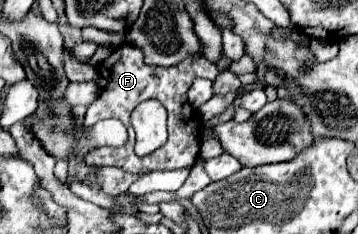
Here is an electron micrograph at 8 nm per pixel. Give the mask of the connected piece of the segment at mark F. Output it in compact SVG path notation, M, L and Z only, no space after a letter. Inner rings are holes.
M123 43L111 51L107 59L101 61L99 73L105 77L107 87L101 89L101 95L97 97L95 103L89 105L87 109L87 129L91 129L99 119L121 119L127 127L128 138L126 143L121 147L95 147L85 155L87 165L95 167L119 167L127 173L145 173L145 171L163 171L163 169L183 169L195 163L199 155L199 139L201 139L201 121L193 119L195 111L187 103L187 89L197 78L206 78L214 81L219 70L217 65L211 63L206 58L199 55L189 55L185 61L173 67L153 67L145 69L143 55L135 45ZM147 99L159 99L163 107L169 111L169 139L163 147L159 147L155 153L147 157L133 157L135 132L132 126L129 126L129 117L131 111Z

